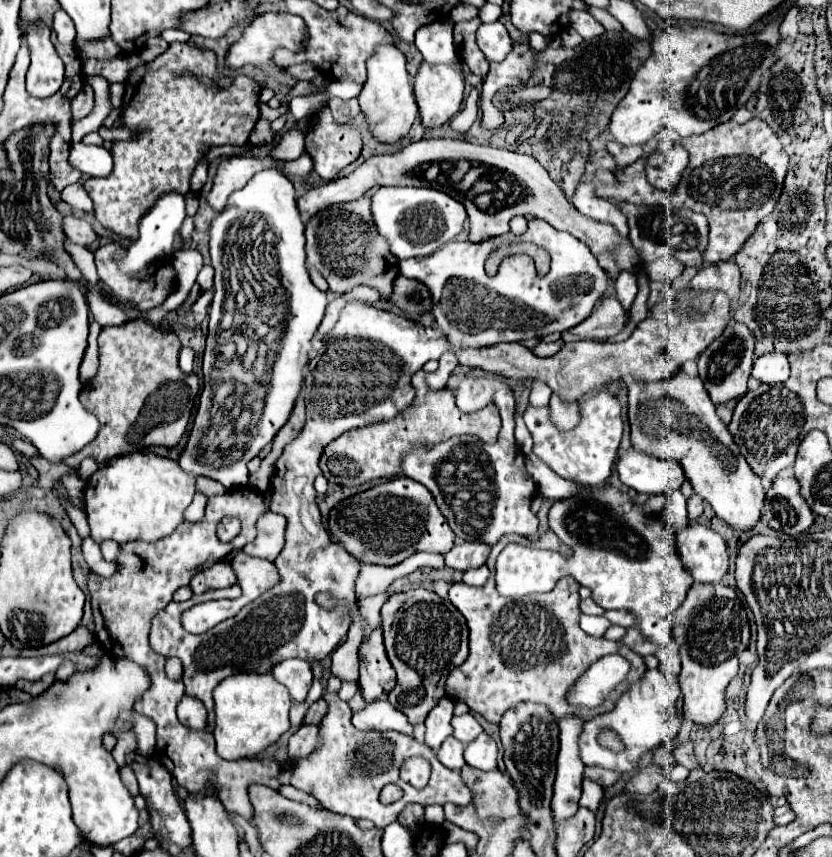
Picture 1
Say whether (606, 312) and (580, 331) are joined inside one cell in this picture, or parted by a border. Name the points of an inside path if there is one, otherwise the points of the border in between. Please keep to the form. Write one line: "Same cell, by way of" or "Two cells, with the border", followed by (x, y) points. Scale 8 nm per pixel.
Same cell, by way of (594, 320)

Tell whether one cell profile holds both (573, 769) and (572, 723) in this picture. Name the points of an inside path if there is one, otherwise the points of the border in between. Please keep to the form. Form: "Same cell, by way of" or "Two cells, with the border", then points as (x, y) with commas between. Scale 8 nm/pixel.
Same cell, by way of (569, 746)

